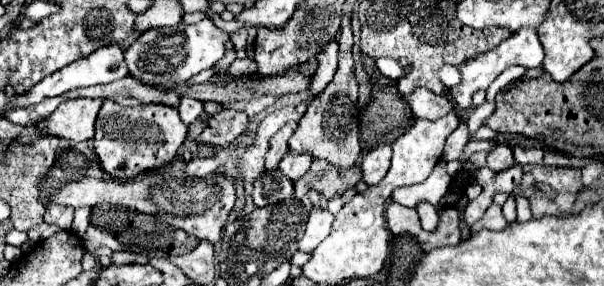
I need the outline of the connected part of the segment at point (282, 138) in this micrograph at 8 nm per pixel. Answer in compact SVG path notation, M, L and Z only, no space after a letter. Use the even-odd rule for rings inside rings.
M291 125L281 127L281 129L273 135L273 139L271 139L271 147L269 147L269 153L267 153L267 157L265 157L265 167L267 167L267 169L275 169L275 167L279 165L281 157L287 153L287 141L289 141L291 135L293 135Z

